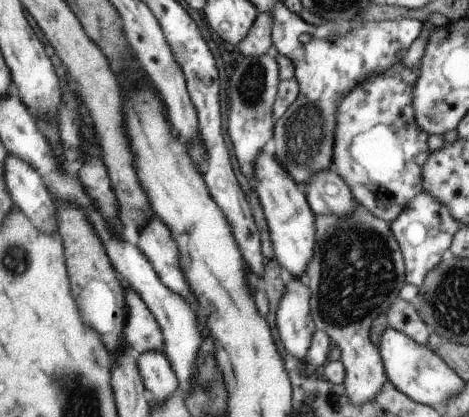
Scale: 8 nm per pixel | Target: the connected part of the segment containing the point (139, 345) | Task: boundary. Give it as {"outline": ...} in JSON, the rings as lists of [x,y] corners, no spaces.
{"outline":[[[126,286],[124,291],[128,310],[124,339],[136,355],[144,351],[162,352],[163,332],[155,316],[136,289]]]}

